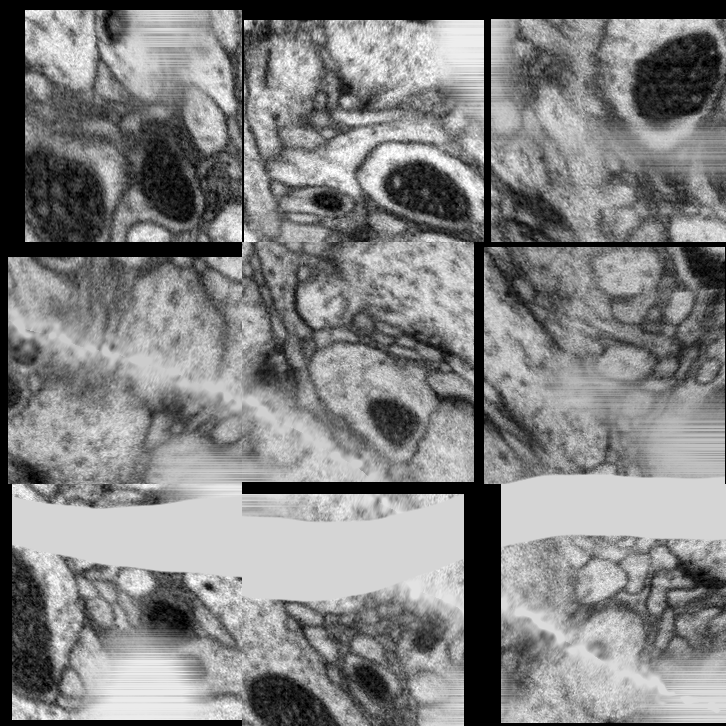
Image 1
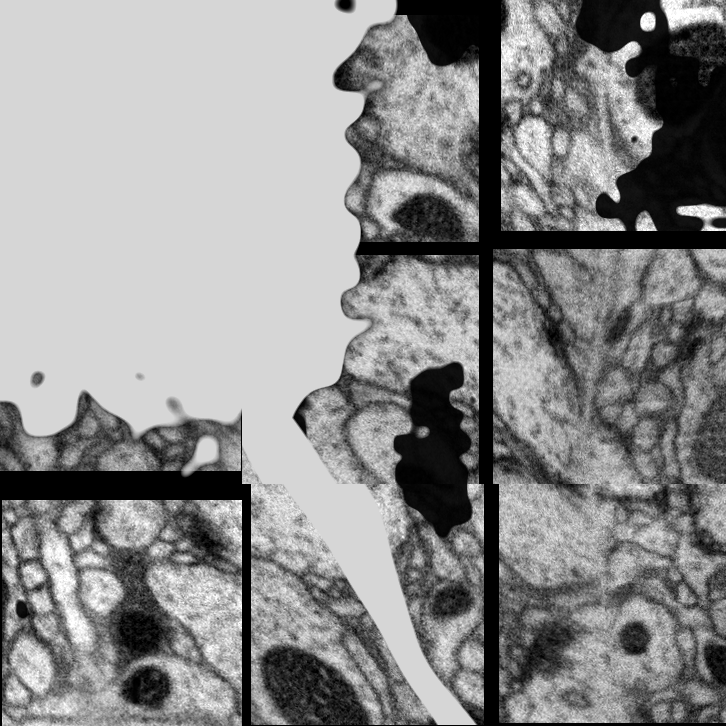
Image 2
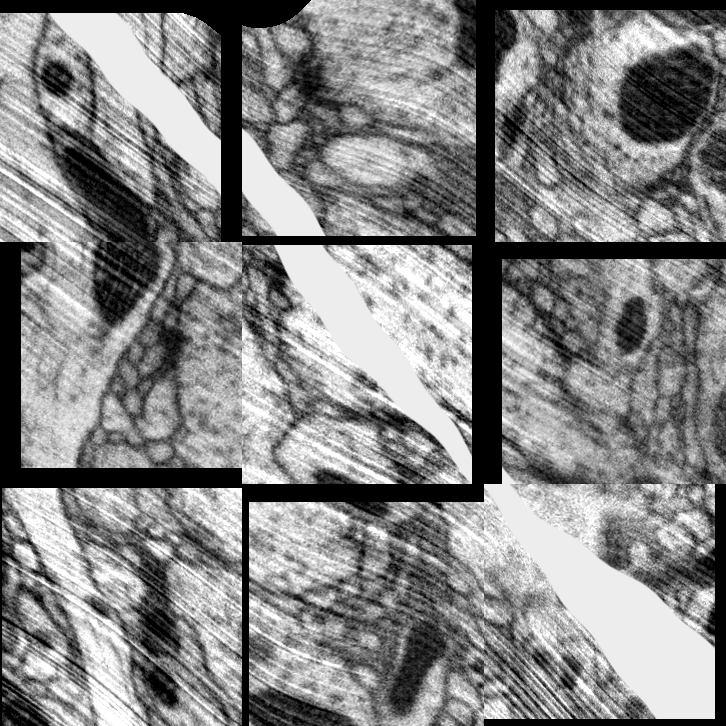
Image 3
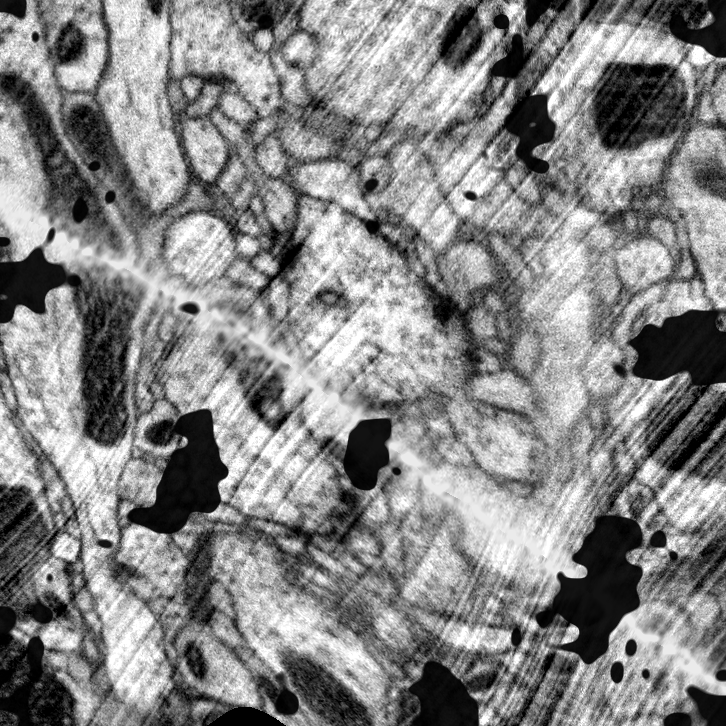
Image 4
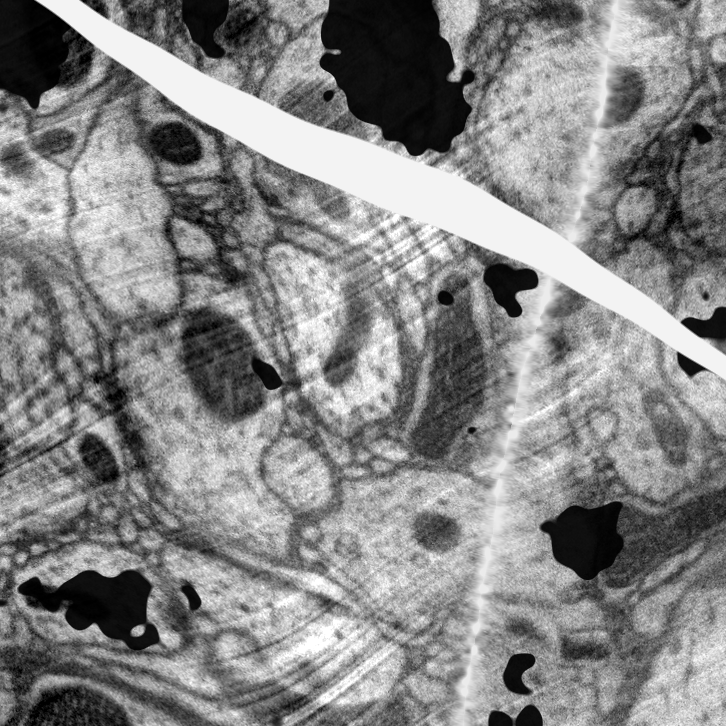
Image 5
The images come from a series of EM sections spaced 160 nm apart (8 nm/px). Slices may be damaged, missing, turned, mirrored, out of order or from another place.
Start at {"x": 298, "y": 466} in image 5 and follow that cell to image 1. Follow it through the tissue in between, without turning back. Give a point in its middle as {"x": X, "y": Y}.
{"x": 389, "y": 402}

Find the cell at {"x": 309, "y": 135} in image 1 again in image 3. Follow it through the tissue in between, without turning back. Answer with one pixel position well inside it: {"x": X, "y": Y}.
{"x": 248, "y": 105}

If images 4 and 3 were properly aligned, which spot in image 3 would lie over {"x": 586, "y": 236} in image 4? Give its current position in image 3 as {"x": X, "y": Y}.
{"x": 619, "y": 224}

